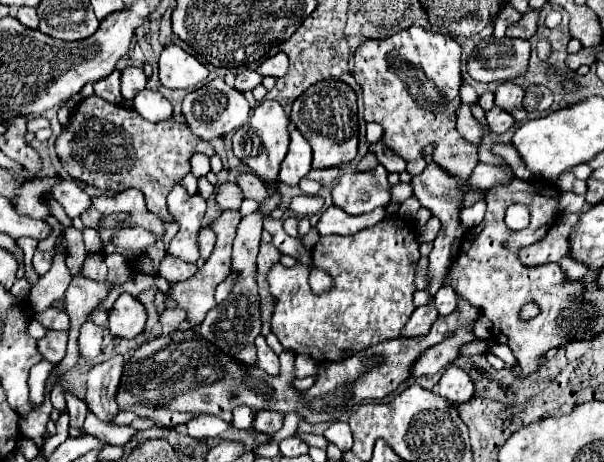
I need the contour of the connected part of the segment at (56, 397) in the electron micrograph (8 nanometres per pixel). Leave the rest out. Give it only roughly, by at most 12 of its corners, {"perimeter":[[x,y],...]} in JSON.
{"perimeter":[[57,381],[51,389],[51,405],[57,411],[65,409],[63,385]]}

